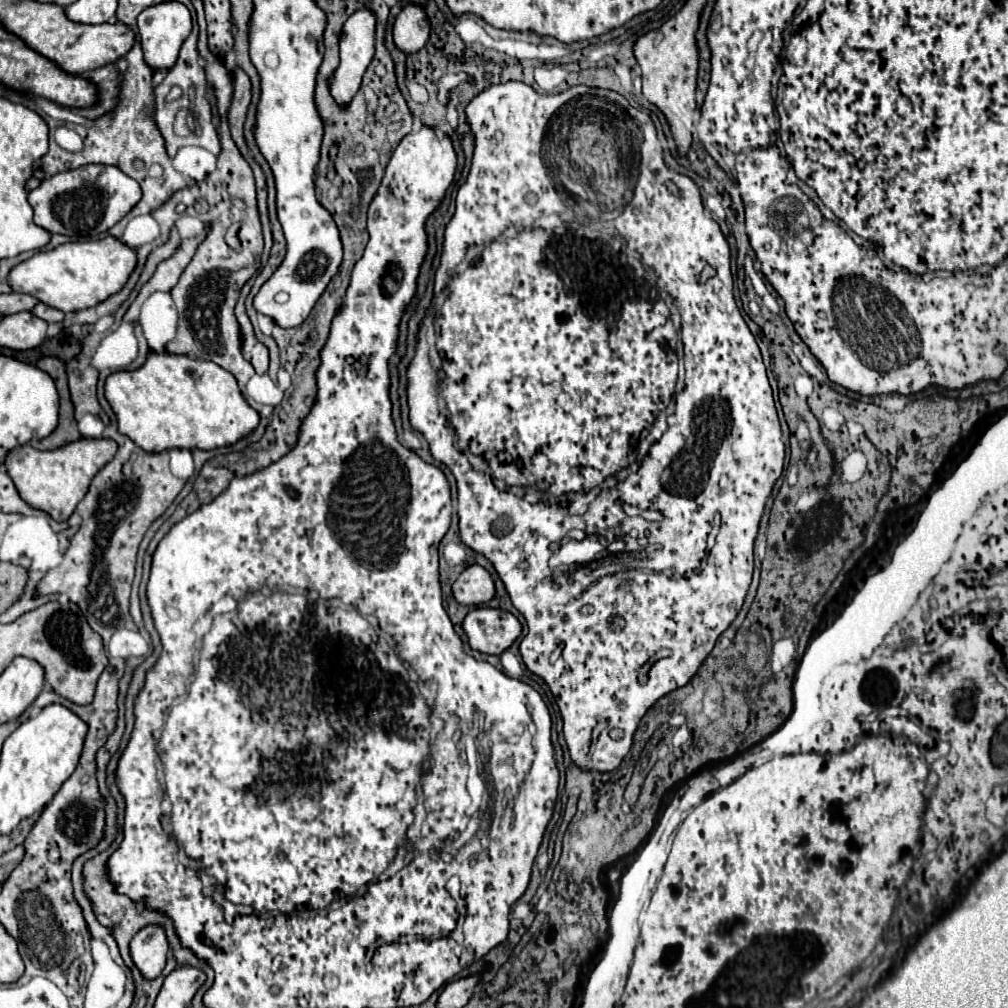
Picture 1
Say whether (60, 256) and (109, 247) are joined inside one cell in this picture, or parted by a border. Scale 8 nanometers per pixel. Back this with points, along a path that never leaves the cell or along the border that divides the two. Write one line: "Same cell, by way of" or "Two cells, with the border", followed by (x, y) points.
Same cell, by way of (84, 259)

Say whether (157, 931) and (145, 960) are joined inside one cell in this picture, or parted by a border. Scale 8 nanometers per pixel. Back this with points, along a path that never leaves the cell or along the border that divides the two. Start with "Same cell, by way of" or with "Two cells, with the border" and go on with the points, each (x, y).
Same cell, by way of (146, 953)

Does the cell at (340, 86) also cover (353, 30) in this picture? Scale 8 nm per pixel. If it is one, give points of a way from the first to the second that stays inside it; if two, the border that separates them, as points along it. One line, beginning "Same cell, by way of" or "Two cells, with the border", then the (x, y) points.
Same cell, by way of (349, 58)

